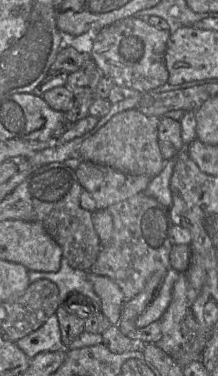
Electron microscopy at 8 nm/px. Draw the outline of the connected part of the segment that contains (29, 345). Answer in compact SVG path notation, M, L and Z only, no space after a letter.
M56 313L49 317L39 329L19 339L16 344L30 359L33 359L41 352L67 349L62 343L59 320Z

